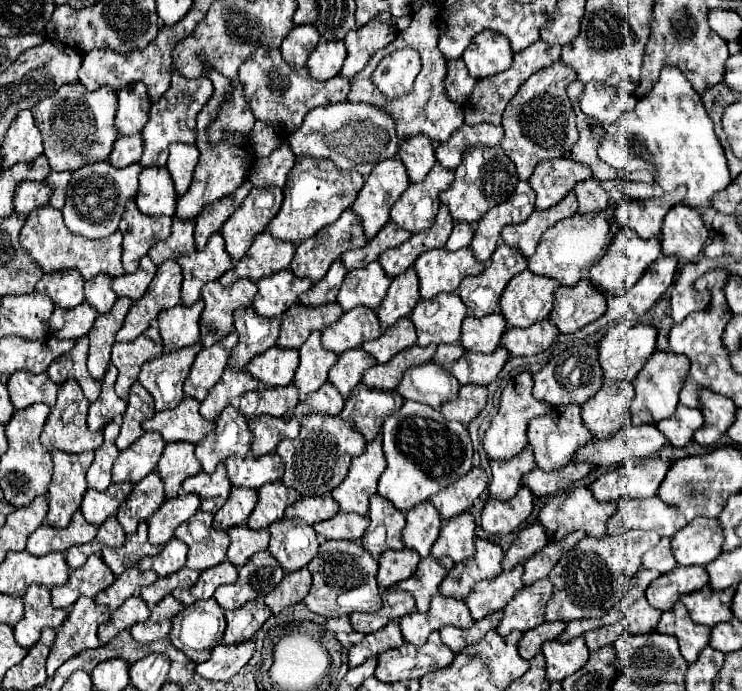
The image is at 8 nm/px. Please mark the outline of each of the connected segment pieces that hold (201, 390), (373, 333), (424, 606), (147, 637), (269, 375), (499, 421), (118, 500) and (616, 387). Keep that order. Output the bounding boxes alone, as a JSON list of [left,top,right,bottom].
[[183,331,237,401],[323,307,381,355],[397,557,453,613],[131,595,185,643],[247,347,299,387],[483,373,551,459],[81,481,131,525],[581,381,635,439]]

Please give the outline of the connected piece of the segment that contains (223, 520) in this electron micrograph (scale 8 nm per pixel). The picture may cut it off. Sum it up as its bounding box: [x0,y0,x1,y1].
[213,487,257,531]

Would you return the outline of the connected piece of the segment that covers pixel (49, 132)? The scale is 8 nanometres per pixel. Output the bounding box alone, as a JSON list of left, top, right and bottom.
[33,83,119,171]

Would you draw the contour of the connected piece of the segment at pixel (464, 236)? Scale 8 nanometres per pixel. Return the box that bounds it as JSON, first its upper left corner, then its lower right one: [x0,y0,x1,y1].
[445,221,473,251]

